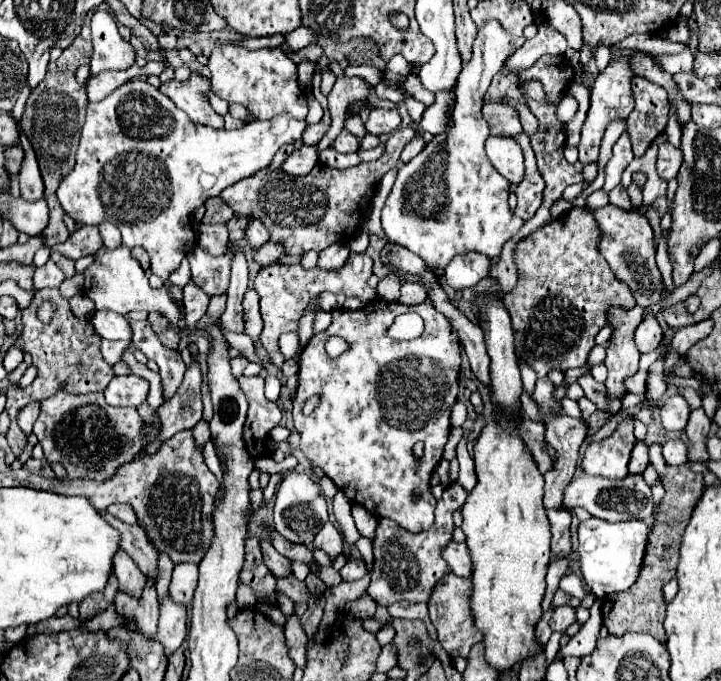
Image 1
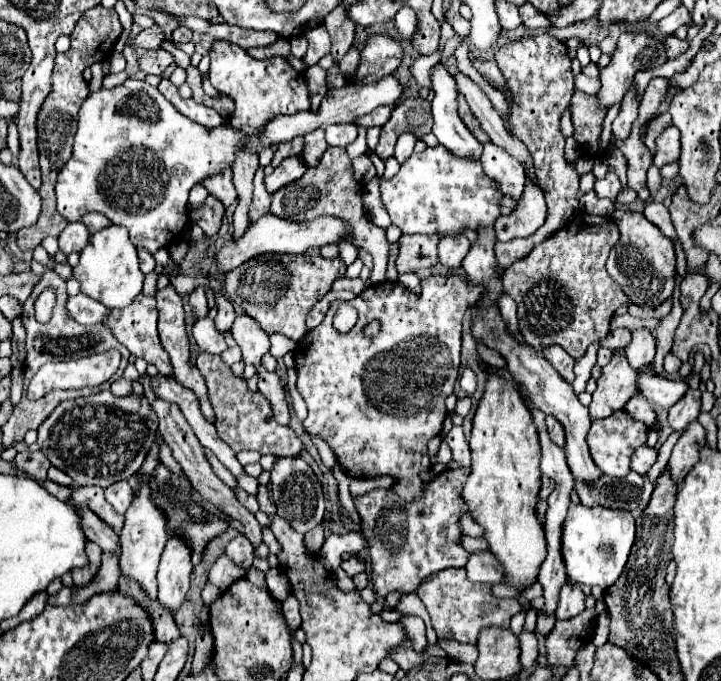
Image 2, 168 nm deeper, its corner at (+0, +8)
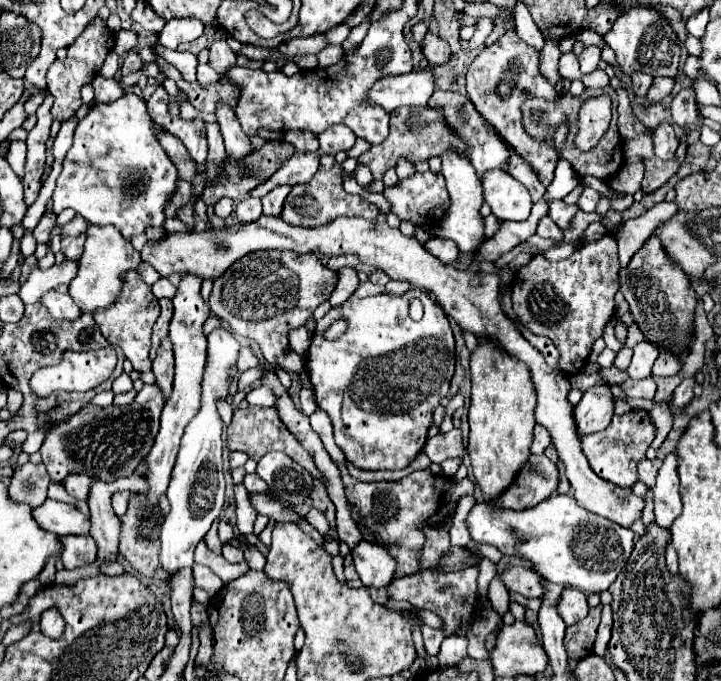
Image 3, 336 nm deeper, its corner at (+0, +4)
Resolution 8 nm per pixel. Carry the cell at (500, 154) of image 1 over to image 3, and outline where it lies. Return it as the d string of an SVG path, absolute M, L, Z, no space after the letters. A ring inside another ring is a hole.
M492 169L484 173L482 183L484 183L484 201L492 207L492 213L498 219L524 221L530 215L532 209L530 193L508 171Z

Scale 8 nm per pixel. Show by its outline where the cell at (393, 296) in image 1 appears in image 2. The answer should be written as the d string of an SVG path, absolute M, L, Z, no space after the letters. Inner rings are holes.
M406 133L402 139L398 139L398 143L396 143L396 153L394 153L394 157L396 157L398 163L404 163L404 161L412 155L414 143L416 143L416 137L412 137L412 133Z

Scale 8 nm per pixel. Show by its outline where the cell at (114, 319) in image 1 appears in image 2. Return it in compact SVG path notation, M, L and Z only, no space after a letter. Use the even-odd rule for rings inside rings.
M84 293L68 297L66 299L66 311L72 319L80 321L82 325L104 323L104 317L108 315L108 307L100 305L98 301L92 301L90 297L84 297Z

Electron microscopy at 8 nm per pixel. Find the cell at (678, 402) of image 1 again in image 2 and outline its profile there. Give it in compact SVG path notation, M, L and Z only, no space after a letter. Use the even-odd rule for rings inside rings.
M648 371L638 373L638 393L642 393L648 401L664 409L670 409L686 393L686 389L688 385L684 381L662 379Z

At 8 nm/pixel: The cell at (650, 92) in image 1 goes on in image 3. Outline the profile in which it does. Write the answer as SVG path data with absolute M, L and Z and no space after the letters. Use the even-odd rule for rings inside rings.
M654 77L652 89L648 89L648 93L646 93L646 101L648 103L660 103L664 97L670 95L672 87L674 87L672 77Z

